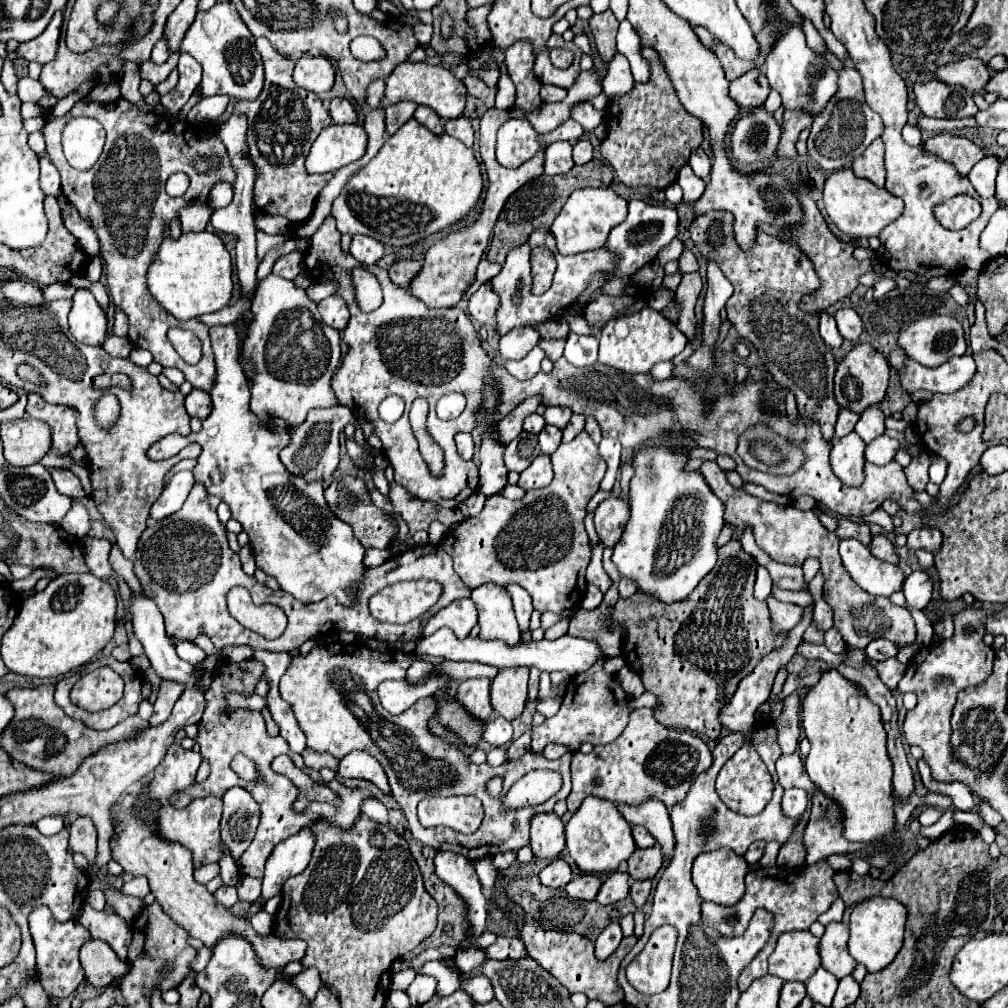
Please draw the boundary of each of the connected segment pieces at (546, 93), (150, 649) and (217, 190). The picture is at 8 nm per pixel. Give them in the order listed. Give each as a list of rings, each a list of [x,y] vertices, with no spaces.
[[[542,84],[540,88],[540,98],[544,102],[562,102],[566,98],[566,90],[558,88],[558,86],[550,86],[550,84]]]
[[[132,594],[130,598],[130,616],[132,616],[132,630],[134,630],[134,636],[142,642],[144,650],[146,650],[146,656],[150,658],[150,664],[154,668],[154,672],[162,678],[162,680],[176,680],[176,682],[182,682],[182,684],[194,684],[196,682],[196,668],[184,660],[178,658],[174,646],[170,644],[168,636],[166,636],[166,630],[164,630],[164,622],[162,622],[162,614],[156,606],[156,602],[152,598],[148,598],[146,594],[142,596],[136,596]]]
[[[220,182],[220,184],[216,184],[216,186],[210,190],[208,204],[210,204],[212,208],[224,208],[224,206],[228,206],[228,204],[232,202],[232,196],[234,196],[232,188],[230,188],[226,182]]]

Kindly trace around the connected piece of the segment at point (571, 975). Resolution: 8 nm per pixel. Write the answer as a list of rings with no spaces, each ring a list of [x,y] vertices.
[[[522,920],[522,926],[520,926],[520,934],[522,934],[522,942],[526,944],[526,950],[528,954],[542,966],[546,968],[552,976],[556,976],[560,980],[560,984],[564,988],[568,988],[570,994],[574,992],[582,992],[586,994],[590,1000],[602,1000],[610,1006],[618,1004],[624,1000],[624,992],[616,980],[616,974],[618,974],[618,968],[620,968],[620,962],[622,958],[632,950],[632,946],[636,944],[636,936],[628,936],[628,938],[622,938],[620,946],[616,948],[616,952],[604,960],[604,962],[598,962],[594,958],[594,944],[580,936],[580,934],[572,934],[572,932],[556,932],[556,930],[542,930],[534,920]]]

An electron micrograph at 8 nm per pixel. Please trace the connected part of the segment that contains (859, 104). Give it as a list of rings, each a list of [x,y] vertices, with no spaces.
[[[844,68],[840,72],[840,90],[834,100],[826,106],[826,110],[814,118],[810,136],[808,136],[808,156],[816,160],[824,170],[840,170],[850,168],[852,160],[858,158],[876,138],[882,136],[884,124],[882,118],[868,108],[864,100],[864,86],[862,76],[856,68]]]

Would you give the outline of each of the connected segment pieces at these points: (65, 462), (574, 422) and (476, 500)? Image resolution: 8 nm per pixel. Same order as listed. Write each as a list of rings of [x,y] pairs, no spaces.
[[[46,454],[38,460],[38,464],[42,464],[44,468],[67,468],[71,463],[72,459],[70,456],[67,457],[58,457],[52,456],[52,454]]]
[[[574,414],[574,416],[572,416],[572,420],[568,422],[568,426],[564,428],[562,442],[570,442],[570,440],[574,440],[574,436],[576,436],[576,434],[580,434],[582,430],[584,430],[584,416]]]
[[[480,491],[475,492],[472,496],[468,497],[464,502],[458,505],[465,518],[477,516],[483,509],[487,497]]]

